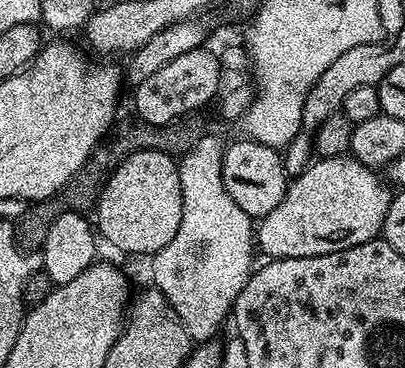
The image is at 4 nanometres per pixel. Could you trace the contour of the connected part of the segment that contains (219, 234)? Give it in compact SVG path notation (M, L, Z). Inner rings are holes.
M214 180L207 186L207 202L199 206L199 198L188 193L181 212L181 225L177 227L177 236L165 244L150 259L151 278L154 289L163 293L165 300L177 312L181 324L185 324L185 332L189 332L192 343L202 344L216 337L219 325L228 321L229 315L235 309L235 301L251 278L251 246L253 250L253 220L241 208L229 204L229 199L222 181Z

